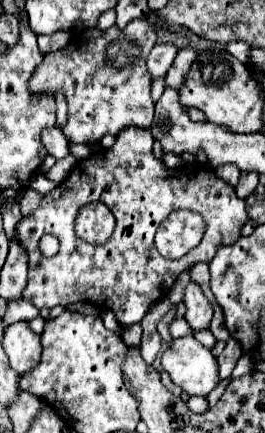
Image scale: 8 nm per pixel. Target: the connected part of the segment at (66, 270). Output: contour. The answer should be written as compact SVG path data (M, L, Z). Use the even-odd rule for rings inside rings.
M126 127L116 135L112 149L94 153L84 161L78 161L68 177L50 193L44 195L40 207L24 217L16 231L20 243L28 249L28 285L24 299L42 307L92 303L112 309L120 325L138 323L148 311L150 303L164 299L176 277L200 261L210 261L218 247L230 245L240 239L240 229L248 221L246 205L236 197L232 185L218 179L214 169L202 163L182 167L182 175L168 169L152 153L152 137L148 129ZM90 201L106 203L116 217L114 237L106 245L84 245L74 235L74 215ZM188 209L204 217L206 231L202 245L189 251L179 260L164 259L154 249L154 233L160 221L176 211ZM44 233L54 233L60 239L60 251L54 257L44 257L38 249L38 241Z

